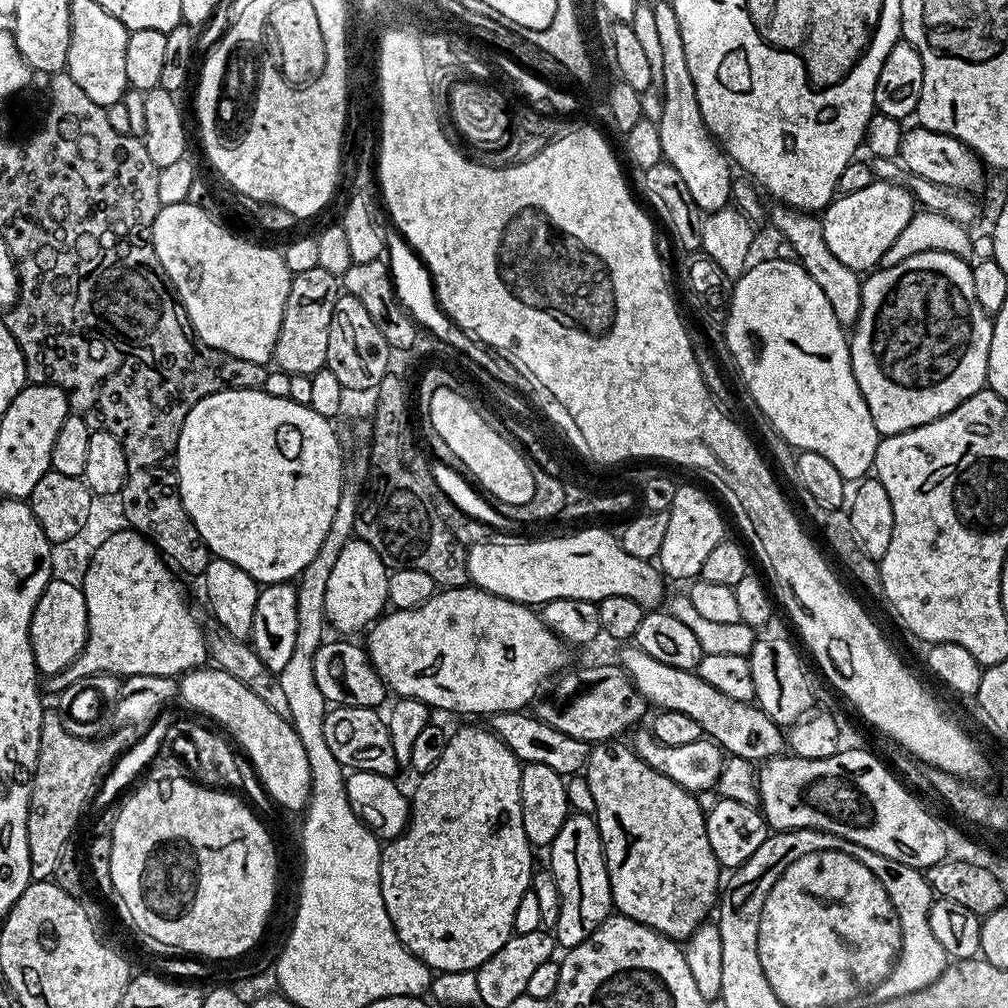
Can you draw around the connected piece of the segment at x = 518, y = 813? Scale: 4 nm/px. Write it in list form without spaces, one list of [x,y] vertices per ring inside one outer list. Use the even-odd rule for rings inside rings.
[[[487,727],[460,728],[453,731],[446,742],[446,750],[442,750],[442,758],[429,772],[423,773],[416,784],[416,793],[410,796],[410,815],[404,833],[395,840],[387,841],[380,854],[380,889],[382,902],[390,914],[392,928],[398,938],[410,949],[419,960],[423,960],[429,968],[437,973],[450,971],[473,971],[486,962],[514,935],[514,913],[518,911],[518,902],[522,902],[522,894],[530,890],[534,867],[532,868],[533,845],[528,843],[526,830],[522,826],[522,806],[520,805],[520,769],[521,761],[502,741]]]

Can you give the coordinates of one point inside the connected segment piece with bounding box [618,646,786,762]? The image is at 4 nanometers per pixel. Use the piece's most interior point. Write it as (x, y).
(741, 729)

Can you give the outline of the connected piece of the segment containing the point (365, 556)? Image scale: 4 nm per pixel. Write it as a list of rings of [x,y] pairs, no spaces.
[[[349,540],[346,546],[342,546],[342,554],[338,554],[338,562],[334,562],[334,570],[330,570],[330,582],[326,582],[324,614],[327,623],[331,627],[333,624],[340,634],[363,633],[375,624],[389,607],[389,575],[388,565],[382,562],[380,555],[365,540]]]

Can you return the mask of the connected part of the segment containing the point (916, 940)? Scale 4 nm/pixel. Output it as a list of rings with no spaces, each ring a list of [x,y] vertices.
[[[856,848],[855,856],[860,859],[886,886],[890,900],[898,914],[902,926],[902,950],[896,968],[886,981],[889,997],[914,994],[926,986],[933,984],[944,972],[950,963],[948,952],[934,938],[934,930],[930,930],[930,910],[934,899],[933,888],[928,884],[925,873],[914,866],[906,866],[902,862],[894,862],[894,858],[886,858],[882,854],[874,854],[874,850]]]

